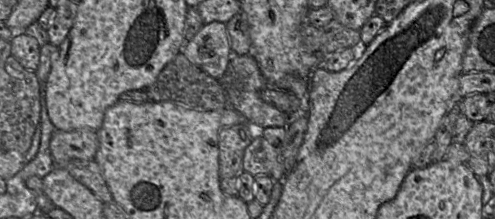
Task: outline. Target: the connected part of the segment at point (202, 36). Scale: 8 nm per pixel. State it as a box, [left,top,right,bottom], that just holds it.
[182,21,233,80]

